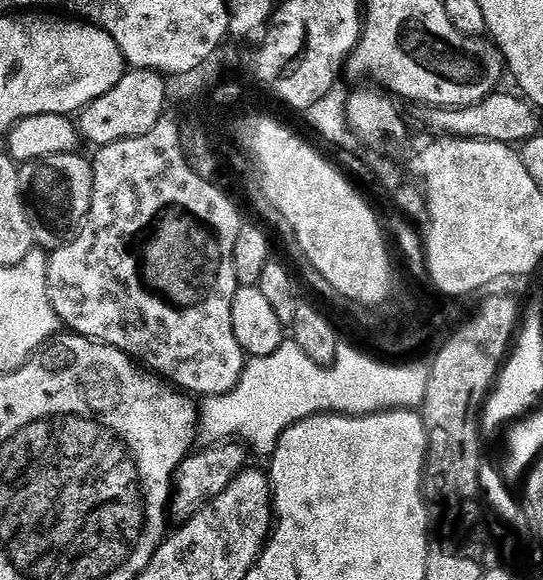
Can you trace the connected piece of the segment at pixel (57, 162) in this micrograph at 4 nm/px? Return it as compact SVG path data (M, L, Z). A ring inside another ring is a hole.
M81 153L49 154L19 165L20 192L28 224L32 224L35 243L43 251L53 252L65 246L86 221L92 200L94 168L89 157L82 157Z

